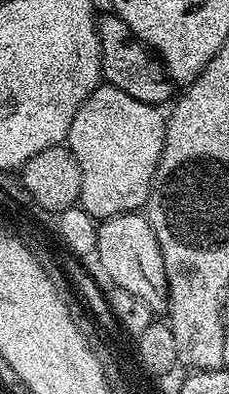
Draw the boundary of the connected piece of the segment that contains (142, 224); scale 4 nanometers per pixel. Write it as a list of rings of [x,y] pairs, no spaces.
[[[132,212],[100,221],[98,227],[99,239],[95,248],[99,266],[107,273],[106,281],[125,288],[125,292],[137,296],[137,300],[145,300],[152,312],[166,311],[169,303],[165,260],[161,256],[161,244],[157,244],[157,236],[149,220],[142,213]]]

